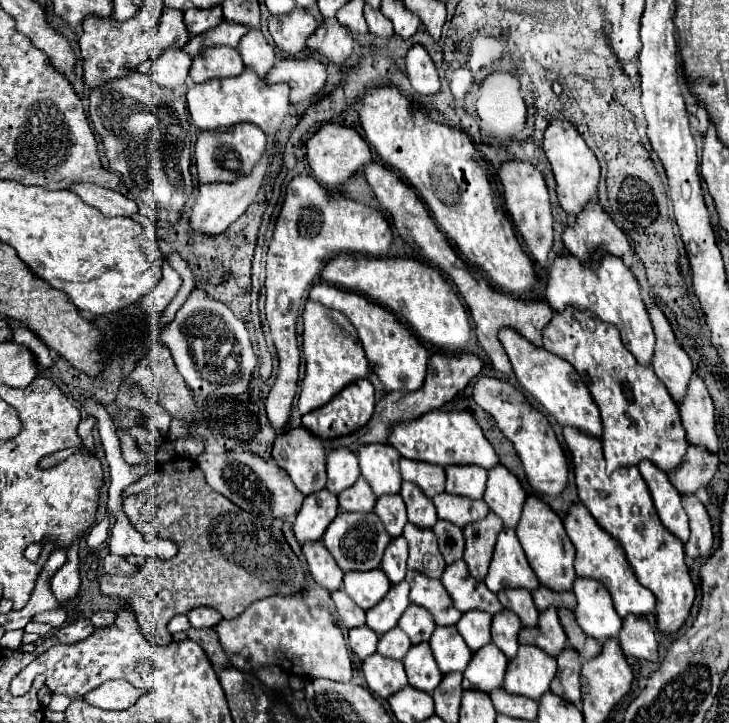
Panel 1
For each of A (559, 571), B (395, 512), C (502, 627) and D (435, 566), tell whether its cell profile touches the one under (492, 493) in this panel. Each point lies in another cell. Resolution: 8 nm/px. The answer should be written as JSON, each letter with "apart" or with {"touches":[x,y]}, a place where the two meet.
{"A":{"touches":[521,512]},"B":"apart","C":"apart","D":"apart"}

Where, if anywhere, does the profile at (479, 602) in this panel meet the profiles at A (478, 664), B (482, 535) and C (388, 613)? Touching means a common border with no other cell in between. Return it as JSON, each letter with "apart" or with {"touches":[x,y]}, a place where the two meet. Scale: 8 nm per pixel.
{"A":"apart","B":{"touches":[469,572]},"C":"apart"}

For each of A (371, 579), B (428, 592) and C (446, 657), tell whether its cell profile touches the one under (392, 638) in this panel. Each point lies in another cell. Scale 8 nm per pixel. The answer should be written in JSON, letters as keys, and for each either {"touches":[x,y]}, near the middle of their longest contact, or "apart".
{"A":"apart","B":"apart","C":"apart"}

